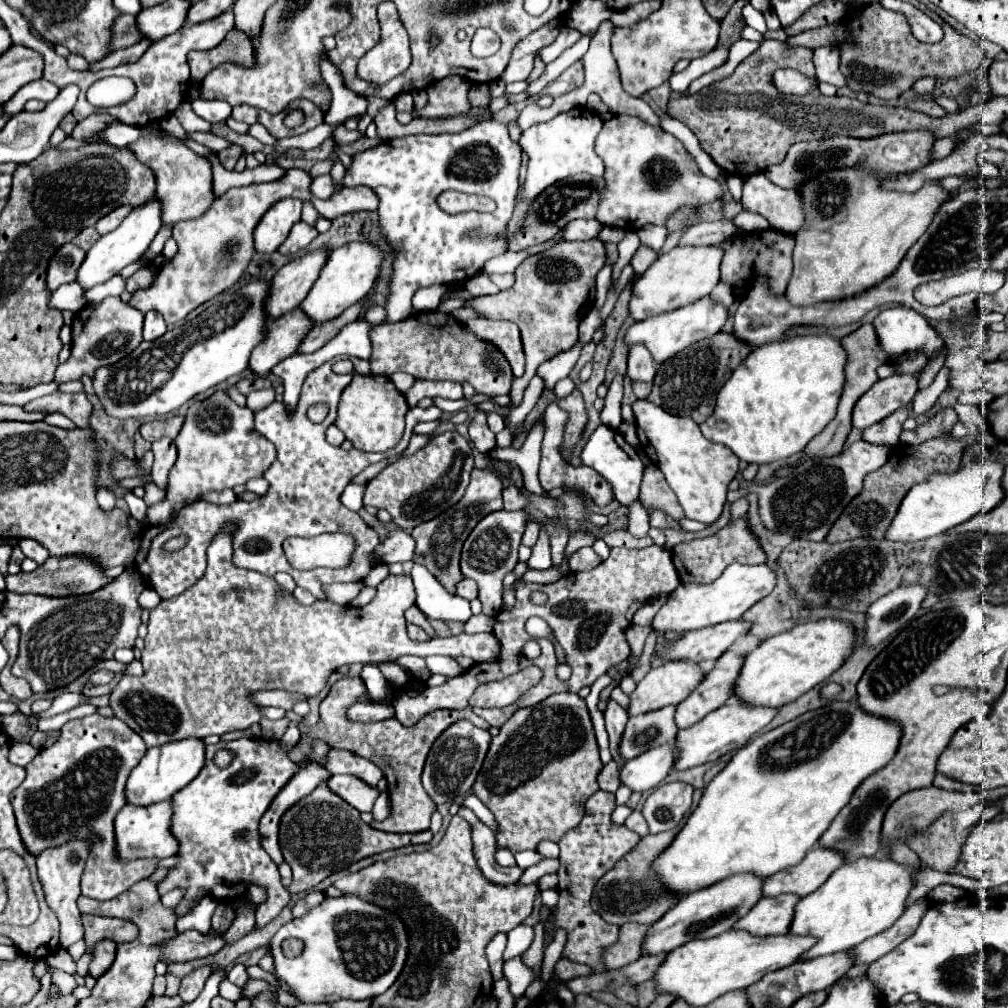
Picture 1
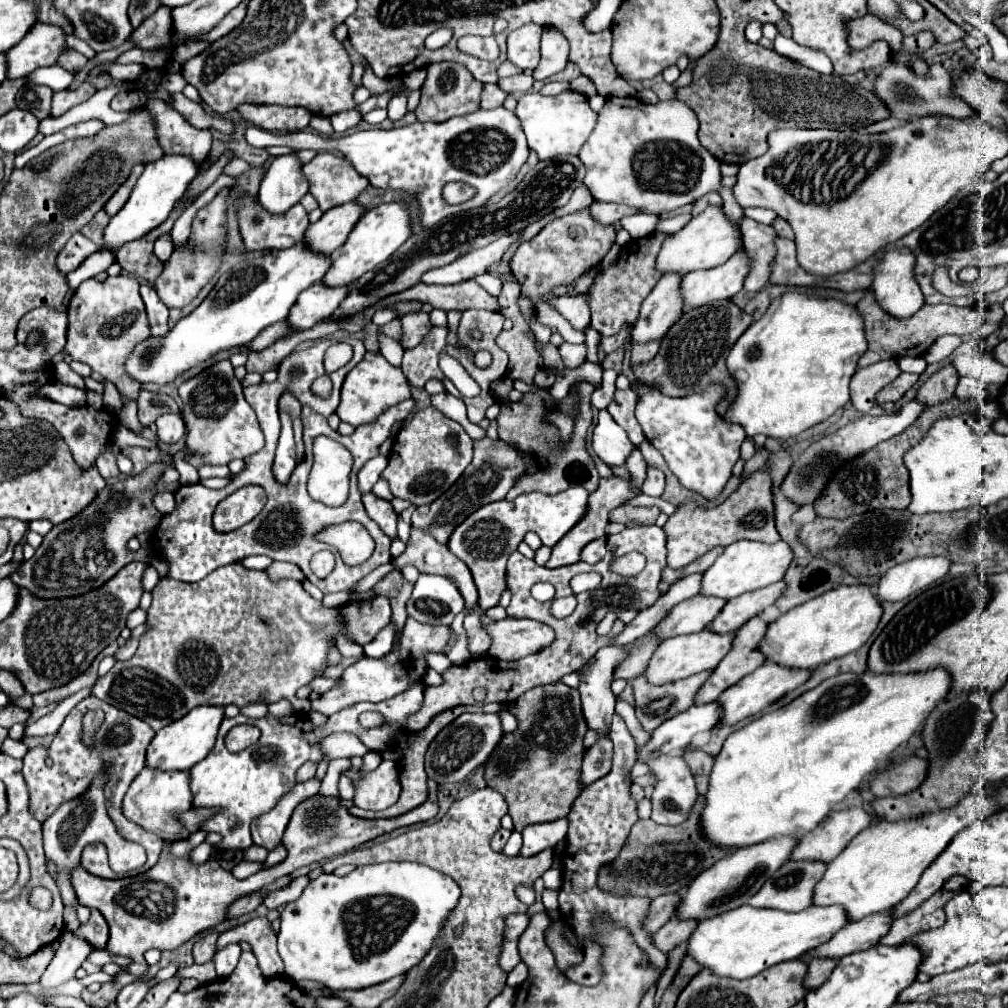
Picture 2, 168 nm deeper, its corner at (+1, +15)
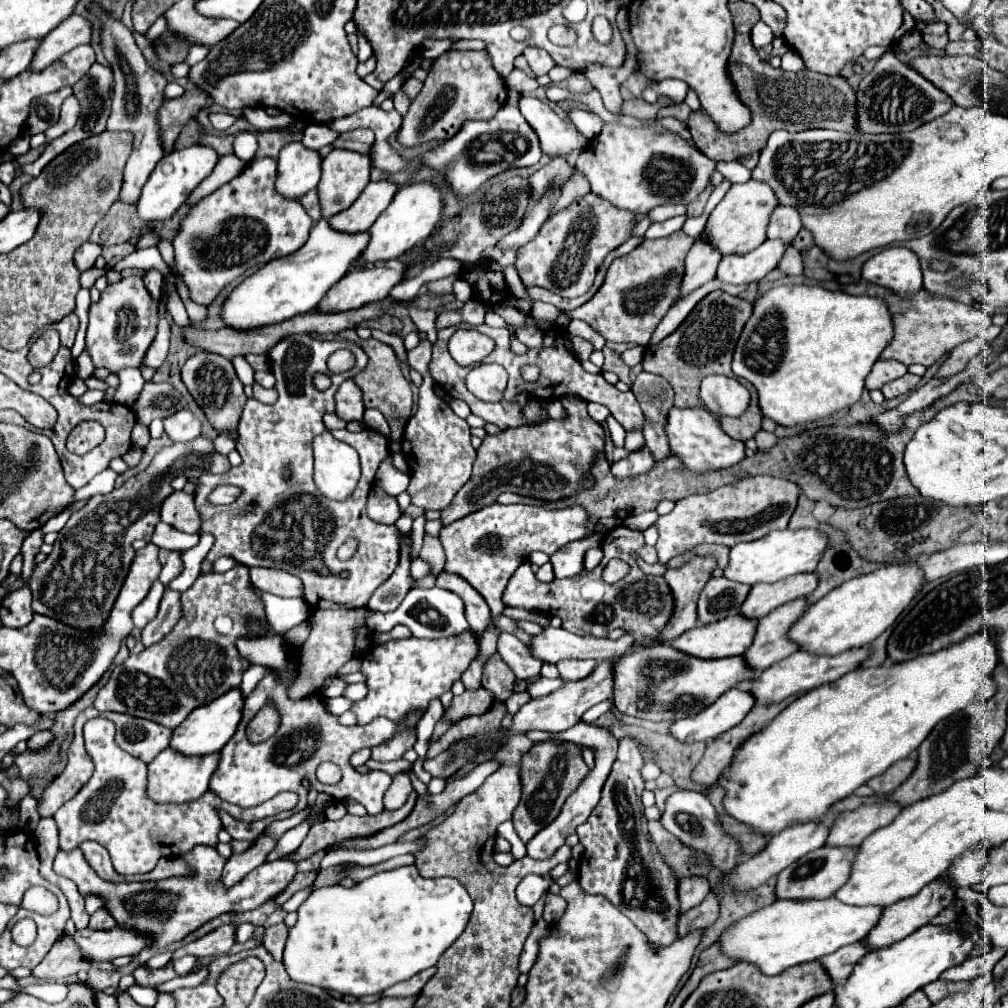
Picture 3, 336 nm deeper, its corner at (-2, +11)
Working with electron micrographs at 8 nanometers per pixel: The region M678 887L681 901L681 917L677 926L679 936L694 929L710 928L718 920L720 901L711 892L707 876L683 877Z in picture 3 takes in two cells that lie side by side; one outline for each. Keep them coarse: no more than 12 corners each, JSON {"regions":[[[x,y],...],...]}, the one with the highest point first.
{"regions":[[[707,876],[679,880],[681,912],[711,892]],[[710,892],[701,903],[681,912],[679,936],[710,928],[718,920],[720,901]]]}

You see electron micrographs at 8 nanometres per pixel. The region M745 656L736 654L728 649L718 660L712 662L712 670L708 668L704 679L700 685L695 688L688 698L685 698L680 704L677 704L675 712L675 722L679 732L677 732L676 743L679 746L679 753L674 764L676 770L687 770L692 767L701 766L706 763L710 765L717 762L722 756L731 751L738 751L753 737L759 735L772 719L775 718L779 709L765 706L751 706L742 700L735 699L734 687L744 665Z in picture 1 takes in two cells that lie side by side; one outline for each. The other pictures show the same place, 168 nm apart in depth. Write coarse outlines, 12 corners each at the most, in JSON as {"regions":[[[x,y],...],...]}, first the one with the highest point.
{"regions":[[[728,649],[677,704],[677,728],[735,699],[745,656]],[[737,699],[679,729],[674,769],[738,751],[779,709]]]}

